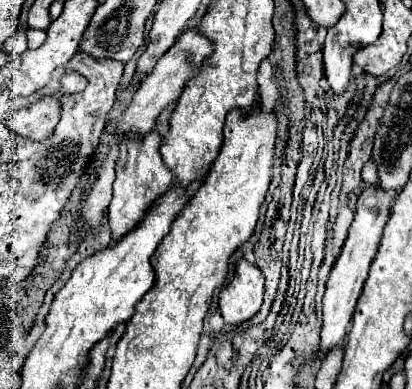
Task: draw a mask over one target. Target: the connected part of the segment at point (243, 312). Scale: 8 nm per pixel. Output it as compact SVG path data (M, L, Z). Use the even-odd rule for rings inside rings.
M240 258L234 276L222 286L218 306L226 324L242 324L250 320L262 306L264 276L256 264Z

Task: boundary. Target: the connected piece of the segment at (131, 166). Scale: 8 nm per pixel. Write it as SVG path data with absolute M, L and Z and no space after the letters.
M148 132L140 142L126 140L120 146L120 160L116 166L116 182L114 182L114 198L108 206L108 226L112 230L112 240L120 240L122 234L132 232L136 228L144 214L152 208L152 202L166 194L166 190L172 184L172 174L164 166L160 158L160 142L162 136L156 132Z

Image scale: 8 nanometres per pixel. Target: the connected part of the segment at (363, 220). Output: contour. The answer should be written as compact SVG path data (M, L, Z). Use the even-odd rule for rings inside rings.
M364 188L364 192L358 196L356 204L356 216L348 232L348 240L340 252L340 258L334 262L334 268L330 272L326 292L324 292L324 322L322 322L322 332L320 332L320 356L326 356L330 350L334 350L348 334L350 320L358 302L358 296L362 292L362 286L368 278L370 264L378 252L380 240L382 240L382 230L384 224L388 222L390 216L390 206L394 192L384 192L382 188Z

